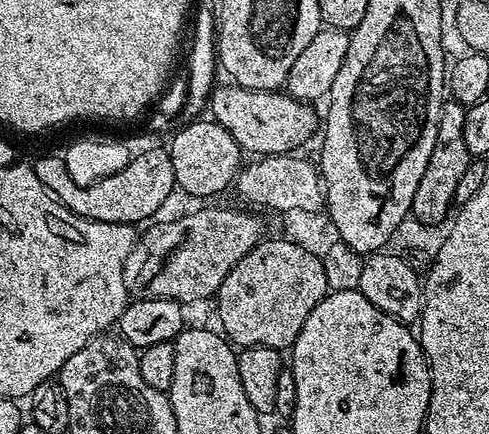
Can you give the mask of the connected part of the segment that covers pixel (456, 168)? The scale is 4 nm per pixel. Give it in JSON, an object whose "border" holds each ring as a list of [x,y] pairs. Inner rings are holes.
{"border":[[[447,100],[443,103],[441,120],[437,124],[437,140],[433,143],[433,152],[429,155],[429,164],[425,168],[425,173],[421,175],[421,184],[417,184],[417,192],[413,192],[411,205],[413,218],[424,222],[427,226],[435,226],[438,222],[448,221],[455,202],[457,183],[461,181],[465,168],[469,168],[469,164],[473,161],[469,148],[465,148],[466,111],[466,106],[454,100]]]}

